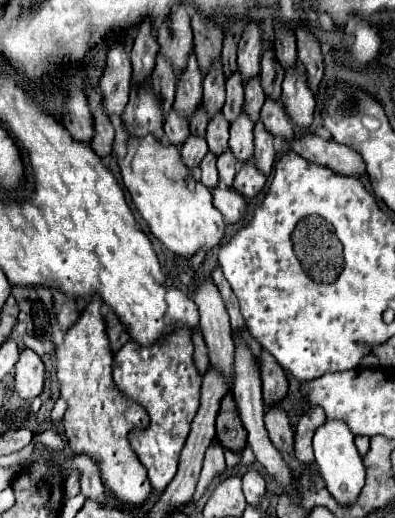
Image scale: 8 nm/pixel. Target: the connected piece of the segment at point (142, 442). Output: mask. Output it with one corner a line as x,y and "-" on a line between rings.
178,329
170,335
164,335
160,343
152,347
140,347
126,343
112,363
112,377
126,399
136,401
150,415
150,427
144,431
134,431
130,443
138,453
138,459
148,469
150,483
156,491
164,491
166,485
176,475
178,457
184,447
184,441
190,433
190,423
200,405
200,375
192,359
194,347
188,329

